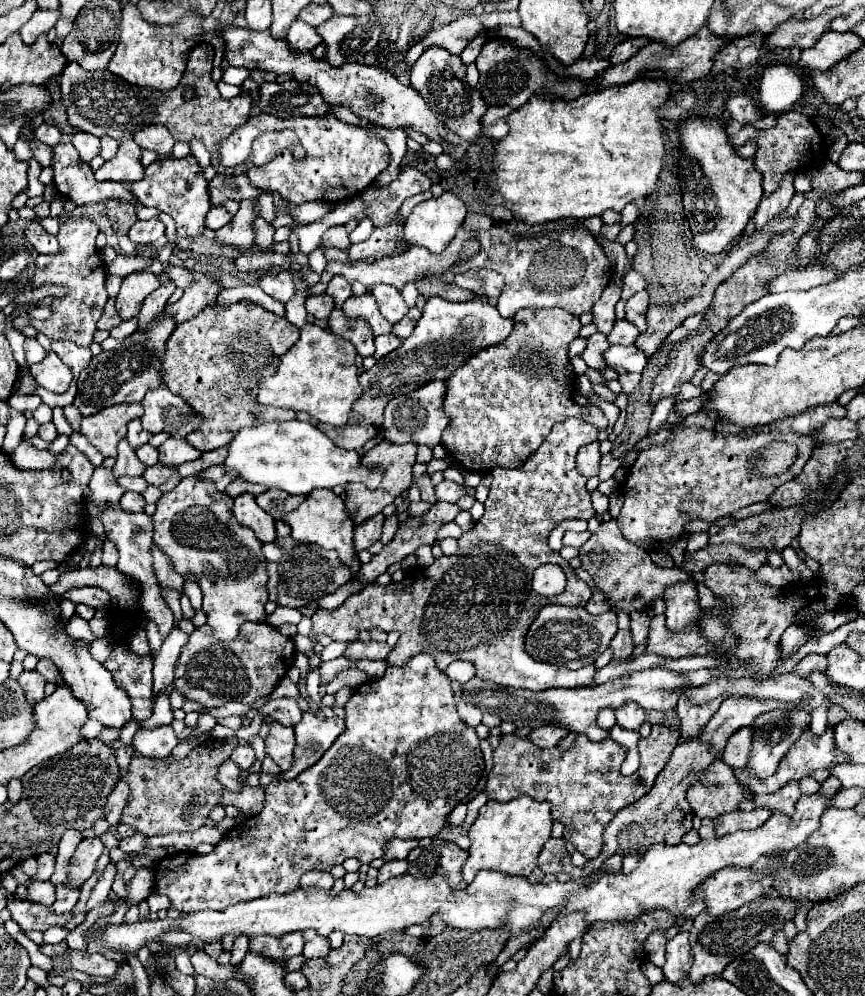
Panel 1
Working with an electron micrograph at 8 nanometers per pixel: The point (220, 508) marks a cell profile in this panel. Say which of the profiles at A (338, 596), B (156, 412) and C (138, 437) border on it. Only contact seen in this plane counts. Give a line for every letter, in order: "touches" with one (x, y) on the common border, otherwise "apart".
A: apart
B: apart
C: apart

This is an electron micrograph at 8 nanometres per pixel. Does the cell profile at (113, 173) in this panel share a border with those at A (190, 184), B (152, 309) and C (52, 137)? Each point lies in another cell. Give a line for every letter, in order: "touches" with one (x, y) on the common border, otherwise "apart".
A: touches (140, 178)
B: apart
C: apart

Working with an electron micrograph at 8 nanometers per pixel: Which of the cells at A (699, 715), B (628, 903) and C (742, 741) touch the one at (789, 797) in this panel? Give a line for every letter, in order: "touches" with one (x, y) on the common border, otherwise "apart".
A: apart
B: touches (794, 808)
C: apart

